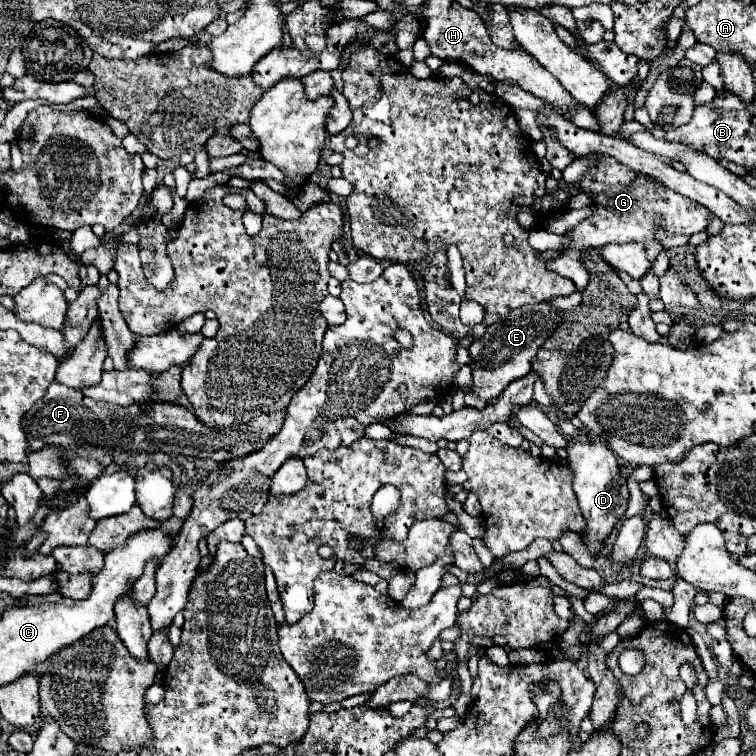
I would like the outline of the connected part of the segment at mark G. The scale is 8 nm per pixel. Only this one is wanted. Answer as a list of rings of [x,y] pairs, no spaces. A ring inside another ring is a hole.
[[[602,155],[596,161],[596,167],[592,171],[586,171],[582,179],[574,185],[576,189],[590,195],[592,205],[596,205],[596,211],[588,219],[578,223],[574,229],[564,233],[564,237],[568,239],[562,247],[564,251],[602,247],[606,243],[638,241],[646,247],[648,261],[654,263],[658,253],[662,251],[662,243],[656,239],[656,231],[666,231],[668,235],[694,235],[704,231],[708,225],[710,213],[700,203],[682,197],[664,185],[656,185],[654,179],[630,171],[608,155]],[[656,217],[662,219],[662,225],[658,225]]]

